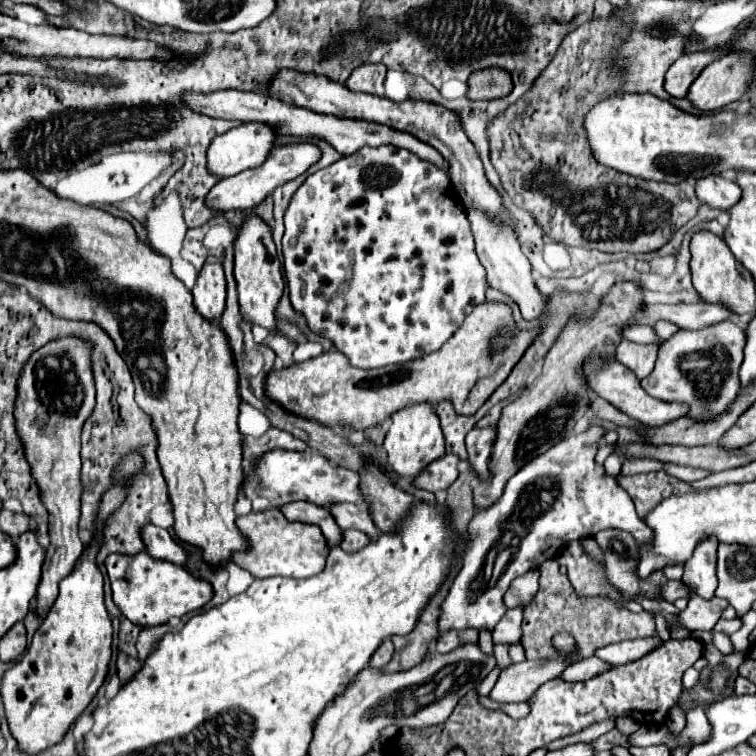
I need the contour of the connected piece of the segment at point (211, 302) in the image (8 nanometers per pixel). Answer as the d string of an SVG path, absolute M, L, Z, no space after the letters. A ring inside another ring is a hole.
M206 262L202 272L198 274L198 282L192 288L192 294L194 308L202 318L206 320L220 318L226 308L226 280L222 264Z

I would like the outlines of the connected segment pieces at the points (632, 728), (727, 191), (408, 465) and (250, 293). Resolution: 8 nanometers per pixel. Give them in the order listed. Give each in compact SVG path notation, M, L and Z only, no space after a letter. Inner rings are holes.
M624 716L624 718L618 718L616 720L616 728L622 732L622 734L632 734L632 732L636 732L638 728L640 728L640 724L634 720L634 718L630 718L630 716Z
M716 174L696 180L696 196L702 204L728 210L740 200L742 190L732 180L726 180L724 176Z
M430 402L422 404L412 404L406 406L390 416L390 426L388 426L388 436L384 438L384 450L388 450L388 466L398 476L414 478L418 476L430 462L436 458L444 456L444 434L440 428L440 418L434 412L434 406Z
M248 216L240 226L238 238L234 242L236 260L234 260L234 276L238 282L240 296L240 312L244 322L250 326L262 326L268 332L276 330L276 306L284 294L284 276L280 270L280 260L276 254L276 246L272 242L272 232L264 220L258 216Z

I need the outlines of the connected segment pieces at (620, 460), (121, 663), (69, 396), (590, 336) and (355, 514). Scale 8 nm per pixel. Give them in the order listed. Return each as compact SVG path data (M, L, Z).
M614 452L612 456L608 456L608 458L606 458L604 468L606 468L606 472L608 472L610 476L616 476L616 474L620 474L620 472L622 472L622 464L624 464L624 456Z
M124 652L118 654L118 660L116 660L116 666L118 666L118 676L120 676L120 684L126 684L132 676L136 676L136 672L142 668L142 664L130 656L126 656Z
M62 338L48 342L40 350L36 350L28 364L22 370L18 384L18 400L16 400L16 428L24 442L26 458L32 466L32 476L42 488L44 506L50 512L50 546L46 550L46 562L42 566L42 580L36 594L36 614L42 618L48 614L48 608L54 604L58 596L58 584L64 580L72 568L76 566L80 554L84 552L84 544L78 538L78 518L80 518L80 430L86 418L94 410L94 378L90 368L90 346L76 338Z
M620 282L616 284L604 298L598 314L580 324L570 322L552 350L546 354L544 366L540 376L522 390L522 394L510 402L498 420L498 438L492 450L492 474L494 478L490 484L476 484L474 488L474 502L476 508L488 508L494 504L506 486L506 482L530 460L544 454L562 438L574 432L576 420L580 420L590 408L590 392L592 388L584 380L582 364L586 358L604 358L612 360L614 352L622 340L620 332L624 326L636 324L636 316L644 308L644 296L638 282Z
M334 504L330 508L332 516L336 516L336 524L340 524L342 530L348 528L358 528L362 532L366 532L370 536L370 540L378 538L378 528L372 522L370 512L364 512L364 508L356 506L356 504Z

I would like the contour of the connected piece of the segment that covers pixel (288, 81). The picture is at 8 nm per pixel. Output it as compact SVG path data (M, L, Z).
M284 68L284 72L280 72L280 76L276 76L276 80L272 80L272 84L268 84L266 92L270 96L282 98L282 100L288 98L298 108L306 108L306 110L312 110L316 114L330 114L330 116L336 116L336 118L352 118L352 120L366 120L366 122L384 124L384 126L390 126L390 128L400 130L400 132L408 132L408 134L416 136L418 140L422 140L426 144L432 144L444 156L444 160L448 160L452 186L458 192L460 200L464 204L480 208L482 212L488 212L488 216L492 216L496 220L508 222L506 210L502 206L502 198L488 184L488 180L484 176L482 162L478 158L478 152L472 146L472 142L466 138L466 134L462 130L462 124L452 110L448 110L444 106L438 106L438 104L432 104L432 102L422 102L422 100L392 102L388 98L352 92L344 84L332 82L326 76L292 72L288 68Z

